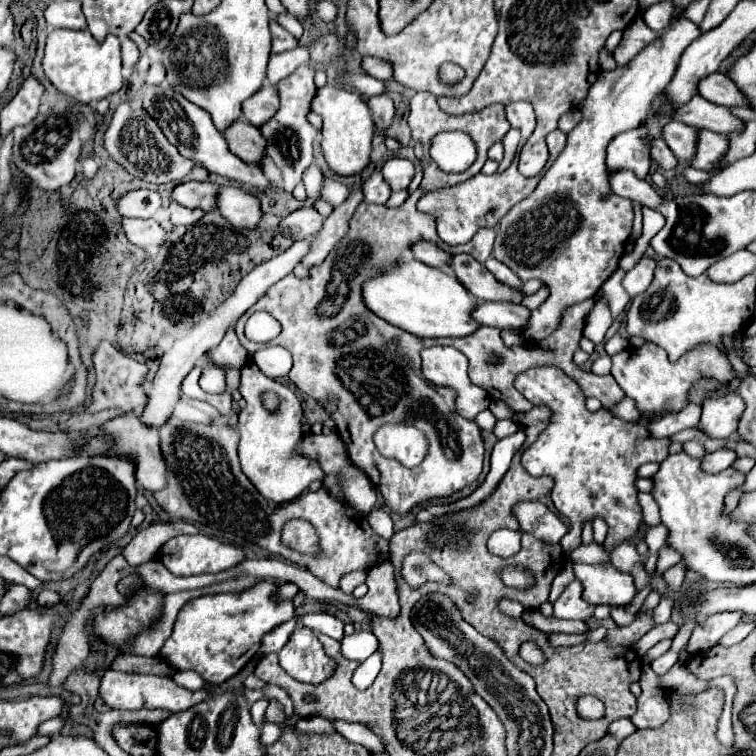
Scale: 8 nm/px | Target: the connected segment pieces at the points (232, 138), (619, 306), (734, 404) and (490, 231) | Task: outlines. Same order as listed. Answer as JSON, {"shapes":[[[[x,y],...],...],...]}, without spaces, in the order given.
{"shapes":[[[[237,120],[237,122],[233,122],[233,126],[229,126],[229,130],[223,132],[223,136],[229,144],[229,150],[235,156],[239,156],[241,160],[261,164],[261,160],[265,158],[263,136],[257,126]]],[[[617,268],[617,270],[615,270],[615,272],[605,280],[605,284],[601,286],[601,288],[605,290],[605,294],[607,294],[609,308],[611,308],[613,316],[619,316],[619,314],[625,310],[627,302],[629,302],[629,294],[627,294],[625,288],[621,286],[623,276],[625,276],[625,270]]],[[[729,392],[719,398],[707,398],[703,402],[699,428],[711,438],[729,438],[737,430],[743,410],[745,402],[737,392]]],[[[481,228],[468,243],[463,244],[463,246],[449,245],[447,252],[451,252],[451,254],[465,252],[465,254],[471,254],[477,262],[484,264],[485,260],[489,258],[489,254],[492,253],[495,236],[496,233],[493,228]]]]}

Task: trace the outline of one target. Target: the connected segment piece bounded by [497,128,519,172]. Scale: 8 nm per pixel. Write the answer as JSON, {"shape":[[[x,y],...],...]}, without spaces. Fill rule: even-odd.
{"shape":[[[511,128],[511,130],[505,134],[505,138],[503,138],[505,156],[503,156],[503,160],[499,162],[499,168],[497,168],[497,172],[503,172],[503,170],[507,170],[507,168],[509,168],[509,164],[511,164],[511,162],[513,162],[513,158],[515,158],[515,153],[517,152],[518,145],[519,130]]]}

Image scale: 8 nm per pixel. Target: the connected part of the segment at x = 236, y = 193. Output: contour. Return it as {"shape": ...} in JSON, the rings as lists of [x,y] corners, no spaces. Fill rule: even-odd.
{"shape":[[[237,186],[221,188],[217,194],[217,212],[237,228],[255,228],[263,216],[259,198]]]}

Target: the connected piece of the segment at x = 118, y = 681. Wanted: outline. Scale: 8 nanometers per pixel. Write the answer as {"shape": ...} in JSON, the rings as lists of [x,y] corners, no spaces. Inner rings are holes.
{"shape":[[[107,670],[105,676],[101,678],[99,686],[99,696],[109,708],[119,708],[119,710],[139,710],[139,708],[161,708],[171,714],[183,712],[193,708],[195,704],[203,702],[209,698],[209,692],[197,690],[189,692],[181,686],[177,686],[169,676],[147,676],[147,674],[127,674],[127,672],[115,672]]]}

